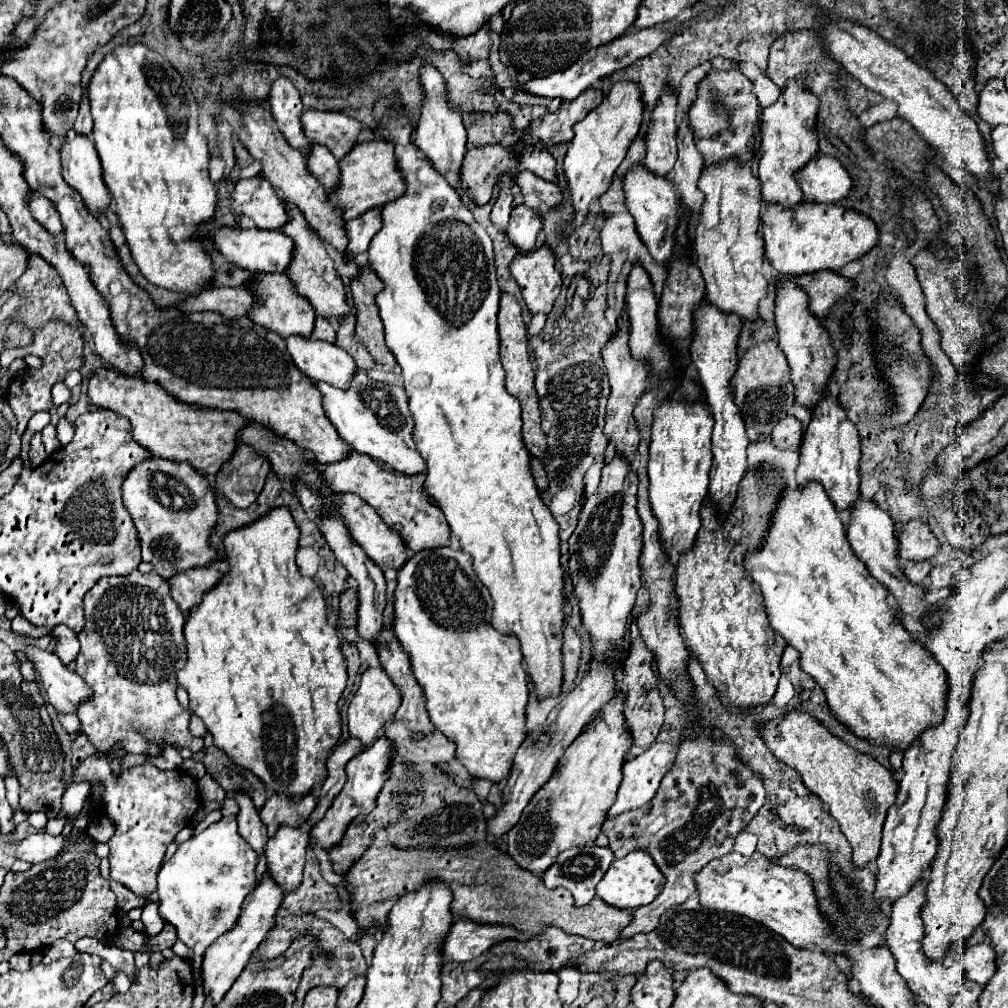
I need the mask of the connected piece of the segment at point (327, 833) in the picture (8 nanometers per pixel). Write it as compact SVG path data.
M380 738L376 740L370 748L366 748L364 752L360 752L358 756L354 756L348 764L346 764L346 774L348 774L348 780L342 788L342 792L334 798L332 806L328 808L328 812L324 814L324 818L312 826L310 830L310 842L314 844L320 844L326 852L332 850L332 846L338 846L348 824L360 816L360 814L370 814L376 806L376 798L378 798L378 792L382 788L382 784L386 782L388 778L388 764L390 764L390 752L392 752L392 742L388 742L388 738Z

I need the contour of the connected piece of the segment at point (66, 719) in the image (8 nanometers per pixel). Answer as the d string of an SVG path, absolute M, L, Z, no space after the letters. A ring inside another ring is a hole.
M58 713L58 718L71 736L75 736L79 732L81 726L77 715Z

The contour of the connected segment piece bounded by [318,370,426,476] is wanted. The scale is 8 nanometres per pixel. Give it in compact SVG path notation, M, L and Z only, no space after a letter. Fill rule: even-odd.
M358 370L350 384L350 390L338 390L324 382L320 382L318 388L324 396L324 410L330 422L336 426L338 434L348 442L352 450L382 460L388 468L406 476L416 476L424 472L426 462L412 440L414 422L408 410L408 398L402 384L396 386L374 382L366 376L366 372Z

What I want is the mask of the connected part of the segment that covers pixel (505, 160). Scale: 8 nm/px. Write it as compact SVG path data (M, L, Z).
M500 144L470 150L460 174L462 188L478 206L486 204L496 188L496 178L510 172L518 164L518 156L518 150L502 148Z

